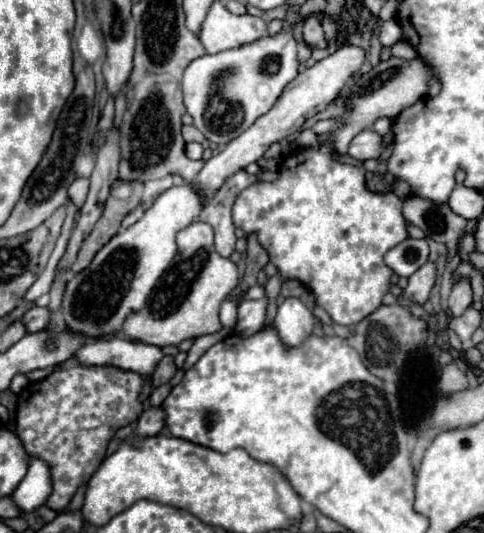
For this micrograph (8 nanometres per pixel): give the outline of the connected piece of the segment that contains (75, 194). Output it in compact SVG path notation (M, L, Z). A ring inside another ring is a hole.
M77 178L71 186L69 186L69 198L73 200L73 204L77 208L83 206L83 200L87 196L87 188L89 188L89 178Z

